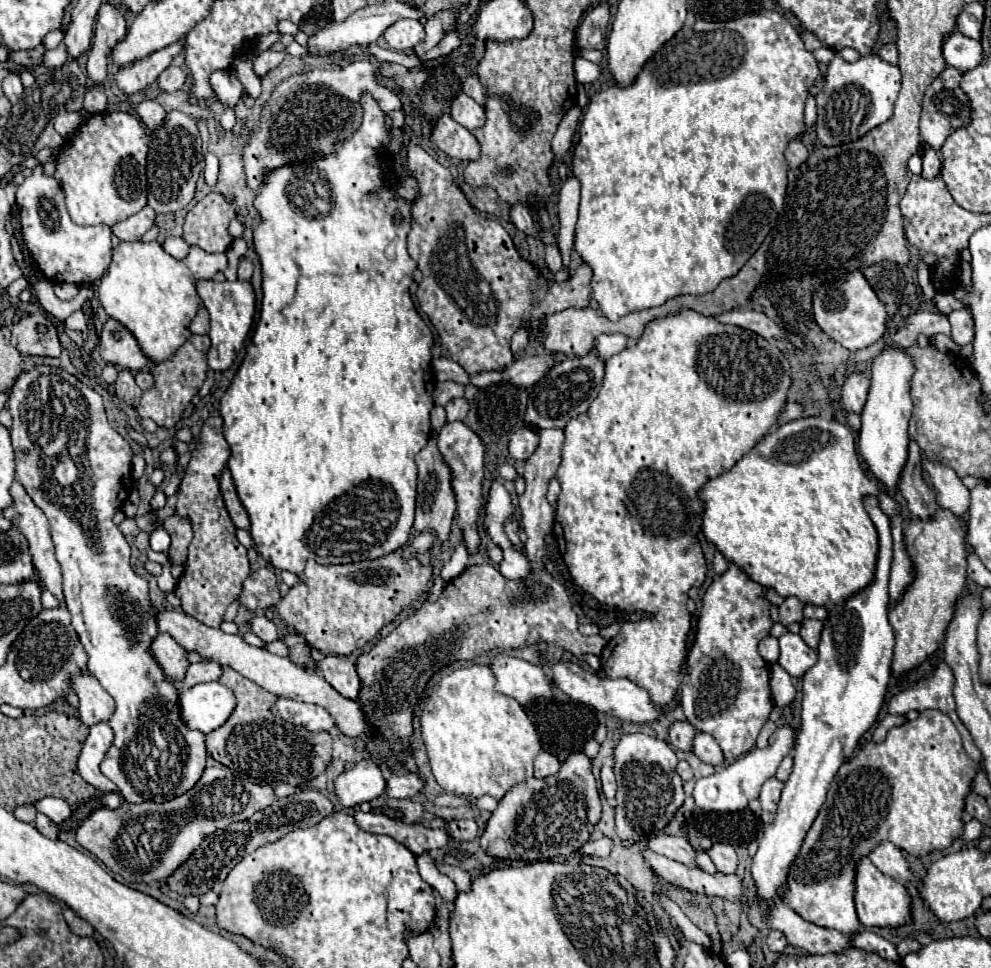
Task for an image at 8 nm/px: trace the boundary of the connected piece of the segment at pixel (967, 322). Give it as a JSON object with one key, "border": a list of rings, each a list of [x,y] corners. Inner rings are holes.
{"border":[[[958,309],[958,311],[952,311],[948,315],[948,321],[952,325],[952,341],[960,347],[964,347],[966,343],[970,343],[974,337],[972,337],[972,315],[970,311],[966,309]]]}

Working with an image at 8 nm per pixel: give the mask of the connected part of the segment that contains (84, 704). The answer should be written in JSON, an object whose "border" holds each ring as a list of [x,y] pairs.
{"border":[[[90,673],[78,675],[72,681],[72,687],[80,699],[78,711],[80,711],[80,721],[84,725],[94,725],[98,721],[108,721],[114,713],[114,699],[100,687],[98,679]]]}

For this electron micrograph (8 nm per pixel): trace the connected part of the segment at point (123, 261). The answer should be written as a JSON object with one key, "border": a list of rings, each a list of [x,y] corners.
{"border":[[[120,241],[112,251],[110,269],[100,279],[98,299],[104,311],[134,333],[142,351],[154,363],[170,359],[190,337],[188,325],[200,307],[194,279],[212,279],[214,273],[224,271],[228,265],[226,253],[210,255],[197,246],[191,246],[190,250],[193,254],[176,261],[158,241]]]}

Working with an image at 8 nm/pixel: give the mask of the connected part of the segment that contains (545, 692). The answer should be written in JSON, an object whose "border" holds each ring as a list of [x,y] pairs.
{"border":[[[496,653],[490,669],[496,677],[496,689],[504,695],[514,697],[520,705],[532,699],[552,699],[554,689],[548,673],[524,659],[510,657],[506,653]]]}

